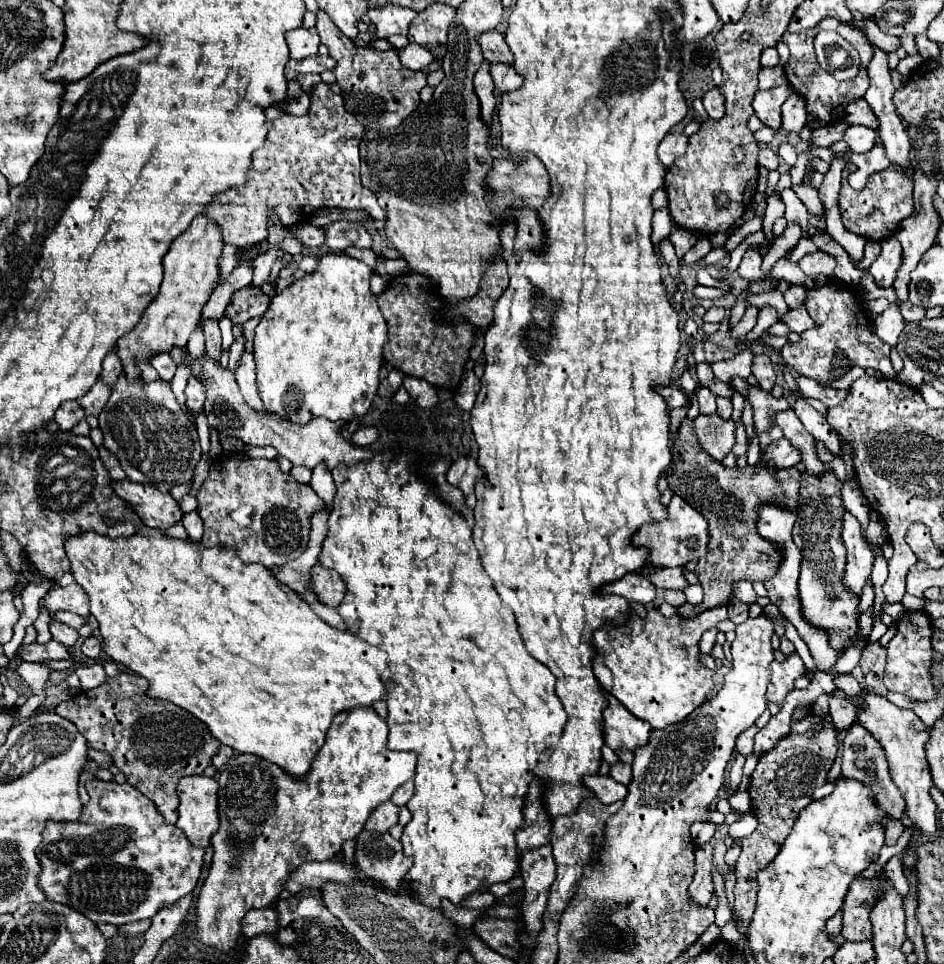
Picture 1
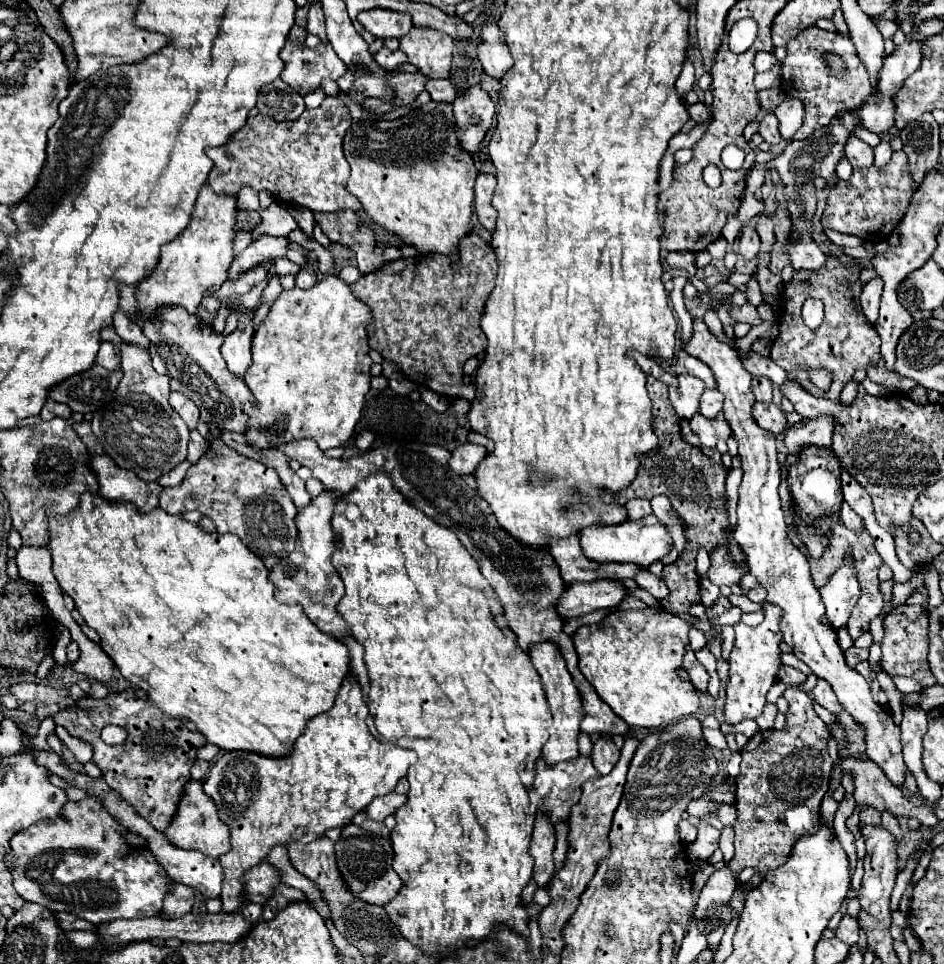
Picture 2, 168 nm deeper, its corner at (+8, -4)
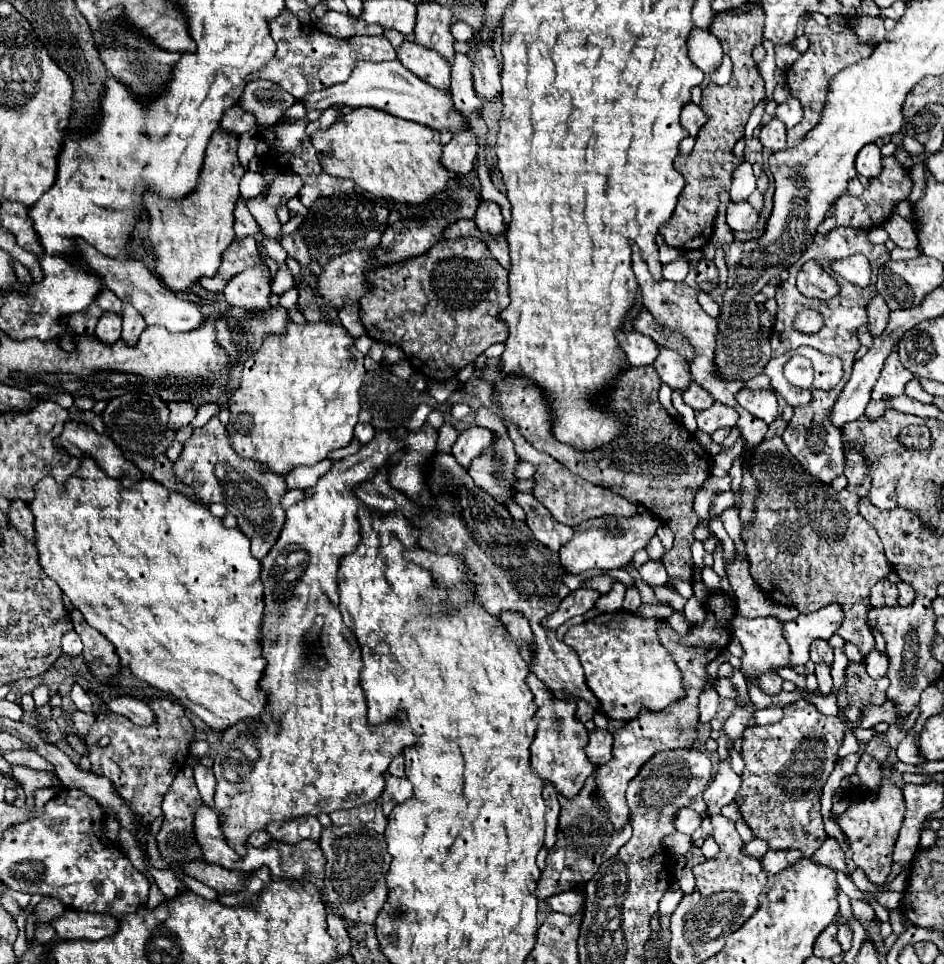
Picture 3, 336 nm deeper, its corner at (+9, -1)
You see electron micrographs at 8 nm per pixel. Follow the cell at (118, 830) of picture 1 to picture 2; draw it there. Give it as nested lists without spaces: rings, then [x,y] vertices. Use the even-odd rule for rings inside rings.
[[[89,796],[79,802],[67,802],[65,810],[53,820],[37,822],[11,840],[15,856],[15,890],[27,900],[41,904],[53,912],[69,912],[93,924],[113,922],[119,918],[147,918],[159,916],[165,896],[171,892],[175,880],[157,862],[149,848],[131,848],[127,844],[127,834],[131,834],[117,818],[113,818],[105,806]]]

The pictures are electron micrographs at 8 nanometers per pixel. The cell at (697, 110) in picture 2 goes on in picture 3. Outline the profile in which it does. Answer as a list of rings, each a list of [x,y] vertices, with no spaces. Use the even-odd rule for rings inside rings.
[[[688,103],[688,105],[682,109],[682,119],[680,119],[680,123],[682,123],[682,127],[684,127],[692,137],[696,137],[700,125],[706,123],[706,115],[702,113],[702,109],[700,109],[698,105]]]

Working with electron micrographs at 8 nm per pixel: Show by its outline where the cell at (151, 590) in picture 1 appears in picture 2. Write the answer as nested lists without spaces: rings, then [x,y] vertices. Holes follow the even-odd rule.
[[[83,494],[79,508],[65,516],[65,518],[51,518],[49,520],[49,550],[53,556],[53,574],[73,600],[75,608],[83,616],[83,620],[99,634],[103,652],[115,662],[123,678],[127,678],[133,686],[143,688],[149,696],[149,700],[167,716],[179,718],[185,722],[189,730],[203,732],[207,736],[207,742],[223,748],[223,750],[245,750],[255,752],[259,756],[269,758],[285,758],[293,746],[295,740],[305,732],[307,722],[321,714],[331,710],[343,680],[349,676],[351,668],[351,656],[343,642],[337,642],[333,636],[321,632],[315,628],[315,624],[309,622],[305,614],[301,614],[301,606],[293,604],[287,606],[279,602],[273,596],[273,582],[269,580],[269,570],[265,564],[235,536],[235,534],[207,534],[197,524],[181,520],[181,516],[165,514],[165,510],[153,510],[153,514],[145,514],[141,518],[133,506],[127,504],[115,504],[107,502],[101,496]]]

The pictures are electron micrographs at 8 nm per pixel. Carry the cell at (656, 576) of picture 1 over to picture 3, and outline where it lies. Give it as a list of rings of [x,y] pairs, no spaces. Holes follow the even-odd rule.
[[[516,493],[516,503],[526,511],[526,523],[532,529],[534,537],[540,539],[550,551],[560,551],[568,539],[572,539],[572,527],[552,519],[552,513],[530,493]]]

